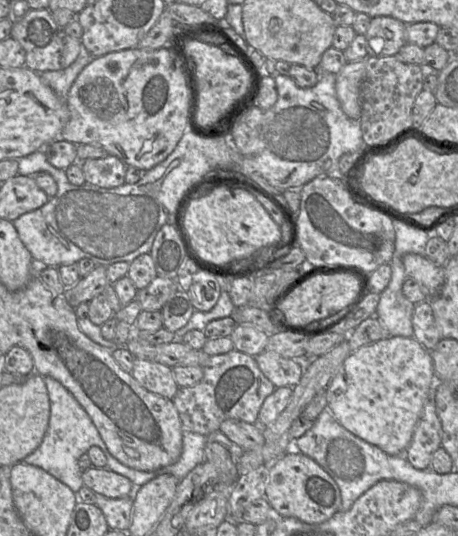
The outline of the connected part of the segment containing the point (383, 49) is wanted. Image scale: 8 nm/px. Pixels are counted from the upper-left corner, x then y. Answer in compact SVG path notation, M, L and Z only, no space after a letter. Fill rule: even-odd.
M390 16L373 17L365 38L368 56L394 56L407 43L406 24Z

